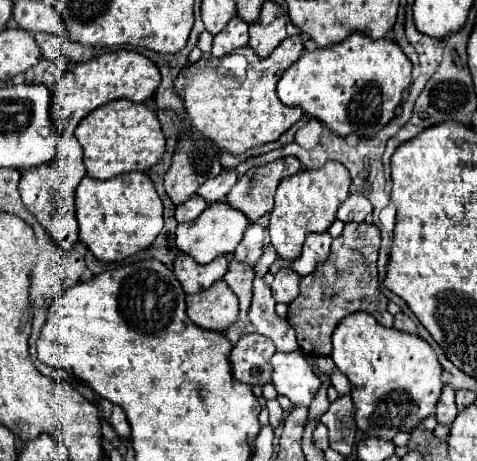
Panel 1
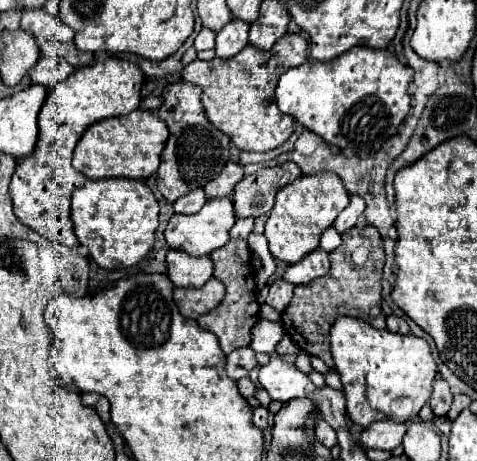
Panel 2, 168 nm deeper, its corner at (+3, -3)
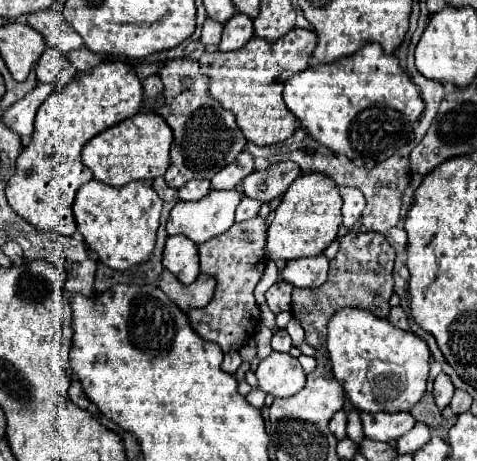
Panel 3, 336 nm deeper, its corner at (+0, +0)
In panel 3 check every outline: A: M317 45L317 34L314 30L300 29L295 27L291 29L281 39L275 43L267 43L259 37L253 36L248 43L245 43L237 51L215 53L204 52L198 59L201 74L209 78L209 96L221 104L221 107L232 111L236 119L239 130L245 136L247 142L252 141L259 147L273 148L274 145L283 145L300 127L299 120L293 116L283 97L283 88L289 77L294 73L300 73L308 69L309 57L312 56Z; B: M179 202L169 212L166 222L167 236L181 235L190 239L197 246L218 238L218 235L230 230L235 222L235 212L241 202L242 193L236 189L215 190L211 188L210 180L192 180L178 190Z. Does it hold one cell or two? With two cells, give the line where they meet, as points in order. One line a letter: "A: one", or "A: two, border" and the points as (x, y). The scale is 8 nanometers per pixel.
A: one
B: two, border (211, 190), (199, 200), (180, 201)

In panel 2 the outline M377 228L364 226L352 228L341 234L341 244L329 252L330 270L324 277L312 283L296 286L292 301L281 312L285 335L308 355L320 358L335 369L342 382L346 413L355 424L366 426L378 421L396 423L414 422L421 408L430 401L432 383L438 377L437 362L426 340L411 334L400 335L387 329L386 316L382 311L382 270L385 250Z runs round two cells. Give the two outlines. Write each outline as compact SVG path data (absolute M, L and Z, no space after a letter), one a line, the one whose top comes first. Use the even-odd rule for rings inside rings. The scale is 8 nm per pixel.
M364 226L352 228L341 234L341 244L329 252L330 270L324 277L312 283L296 286L292 301L281 312L285 335L308 355L320 358L335 369L330 353L330 330L340 316L352 316L368 322L374 328L387 329L386 316L382 311L382 270L385 265L385 250L377 228Z
M340 316L330 330L330 353L334 359L335 372L338 372L342 382L347 417L355 424L366 428L378 421L414 422L421 408L430 401L432 383L438 377L437 362L434 362L428 342L422 338L374 328L360 318Z

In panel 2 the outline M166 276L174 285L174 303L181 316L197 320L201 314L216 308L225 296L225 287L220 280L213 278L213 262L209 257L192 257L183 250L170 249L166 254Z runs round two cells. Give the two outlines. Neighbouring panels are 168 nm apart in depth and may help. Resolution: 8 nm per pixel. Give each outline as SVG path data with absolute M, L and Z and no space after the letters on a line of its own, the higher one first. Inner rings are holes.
M170 249L166 254L166 276L177 288L199 288L213 278L209 257L192 257L183 250Z
M212 278L199 288L175 287L172 296L181 316L197 320L201 314L220 304L225 296L225 287L220 280Z

